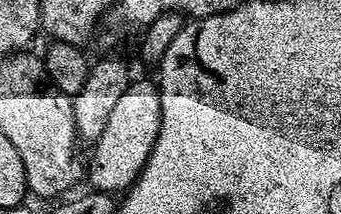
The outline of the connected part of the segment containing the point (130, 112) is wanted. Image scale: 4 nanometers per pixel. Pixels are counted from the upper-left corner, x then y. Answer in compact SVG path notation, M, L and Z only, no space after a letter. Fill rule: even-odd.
M137 79L122 94L122 99L114 106L110 118L106 121L106 130L102 130L102 138L91 145L92 161L86 164L86 180L98 192L123 194L132 187L139 178L140 171L146 166L154 144L160 133L162 122L162 102L160 90L155 83Z

